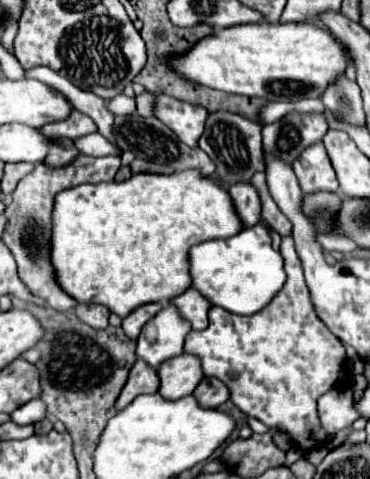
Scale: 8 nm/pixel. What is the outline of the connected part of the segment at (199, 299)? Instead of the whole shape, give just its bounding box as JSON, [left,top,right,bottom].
[171,288,213,330]

